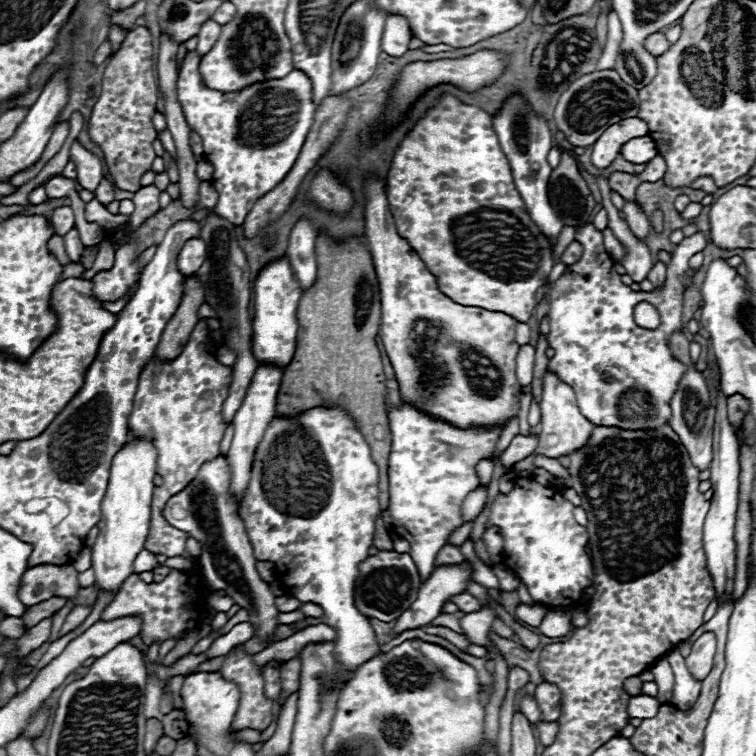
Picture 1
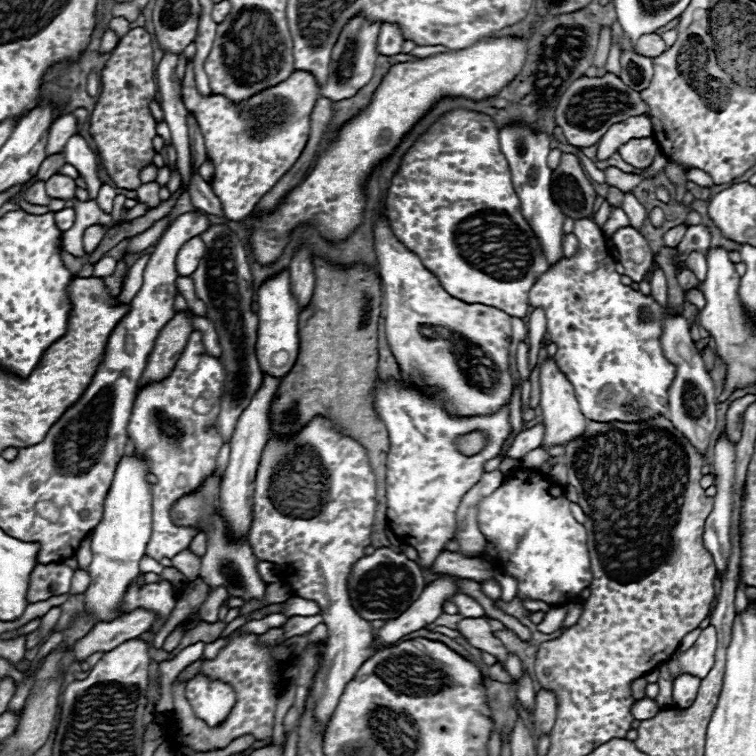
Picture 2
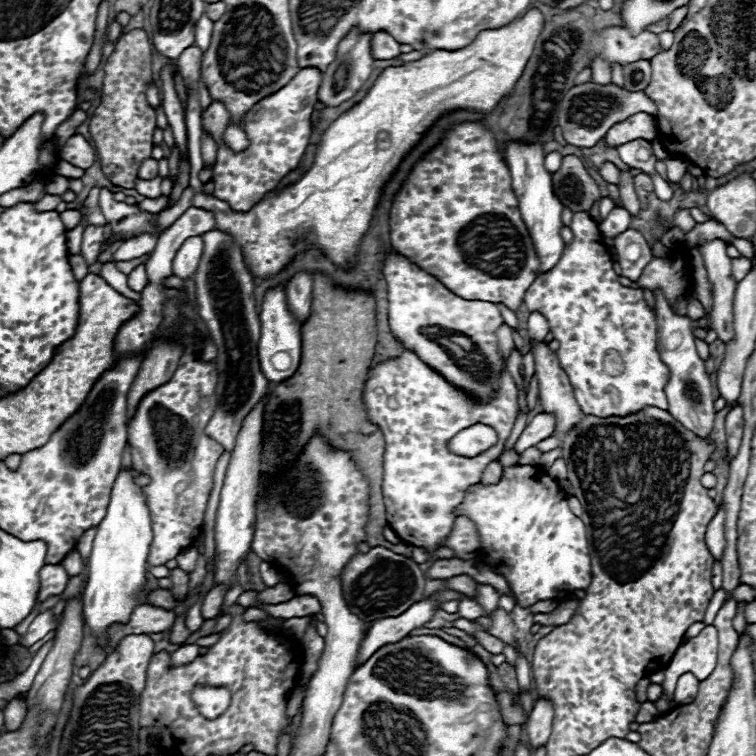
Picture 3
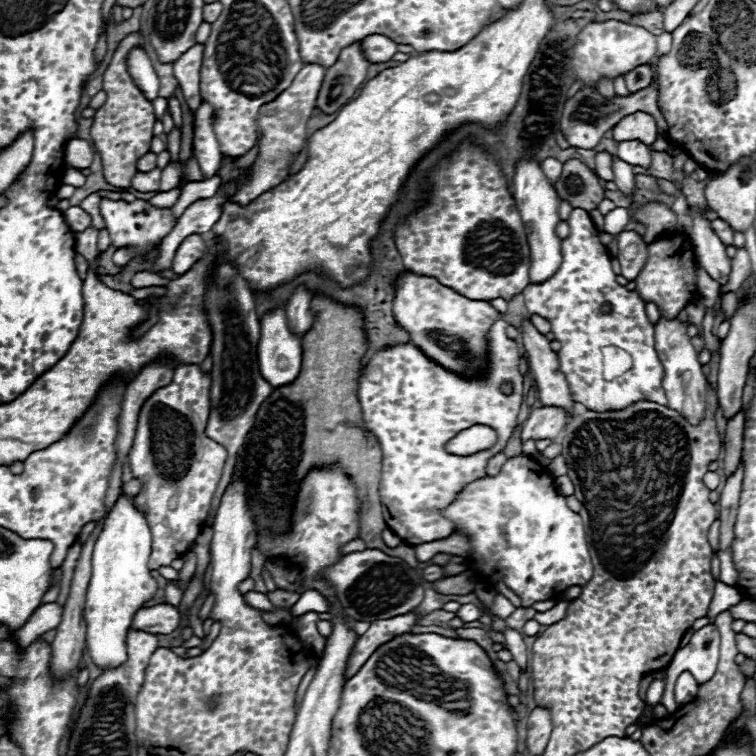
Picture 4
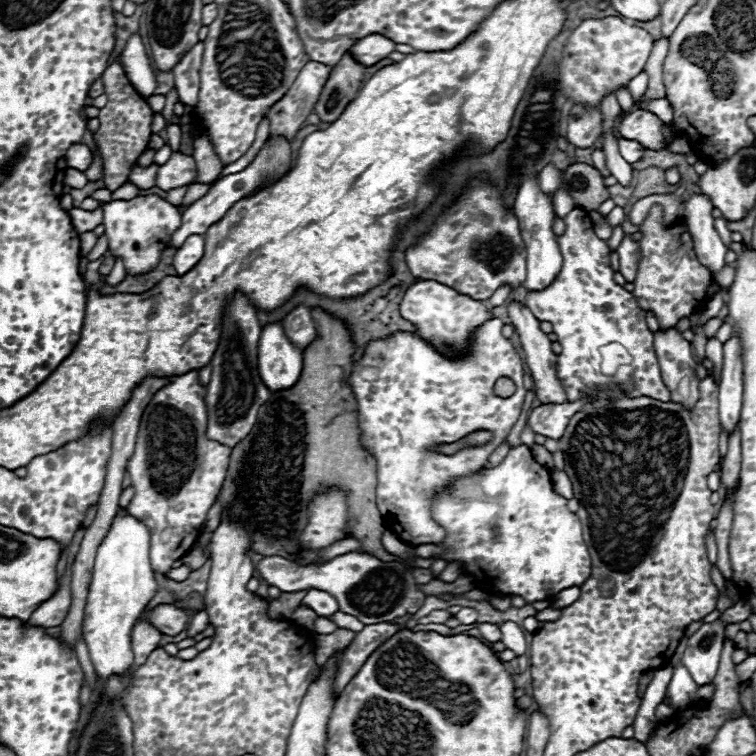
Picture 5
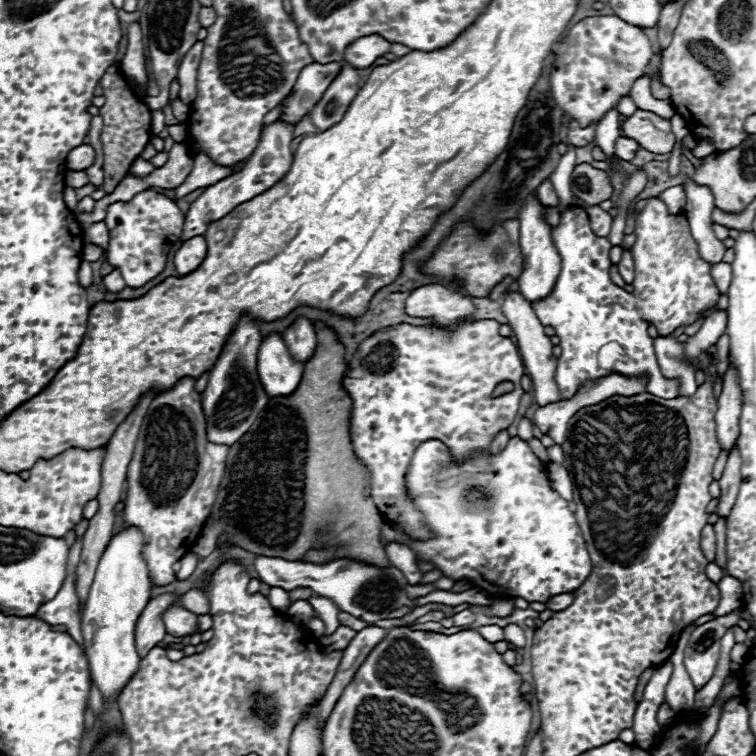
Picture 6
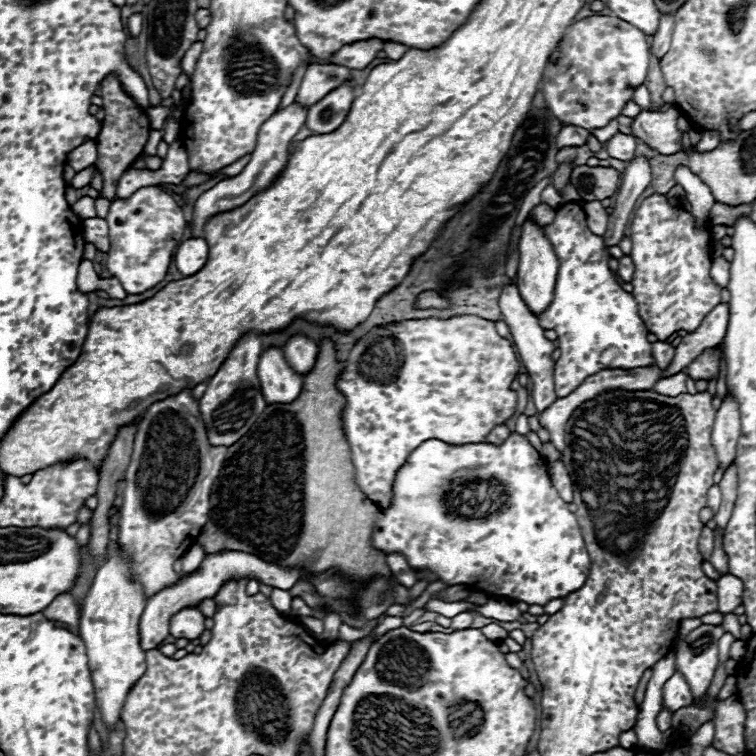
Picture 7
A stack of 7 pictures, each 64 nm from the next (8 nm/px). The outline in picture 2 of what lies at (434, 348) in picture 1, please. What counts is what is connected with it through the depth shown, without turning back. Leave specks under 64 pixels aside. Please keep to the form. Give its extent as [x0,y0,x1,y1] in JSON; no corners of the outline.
[374,216,514,418]

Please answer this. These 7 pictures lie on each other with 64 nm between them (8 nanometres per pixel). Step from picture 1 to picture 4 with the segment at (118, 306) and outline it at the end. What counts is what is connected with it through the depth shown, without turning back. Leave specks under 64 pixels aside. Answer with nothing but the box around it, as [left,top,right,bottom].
[132,272,171,288]

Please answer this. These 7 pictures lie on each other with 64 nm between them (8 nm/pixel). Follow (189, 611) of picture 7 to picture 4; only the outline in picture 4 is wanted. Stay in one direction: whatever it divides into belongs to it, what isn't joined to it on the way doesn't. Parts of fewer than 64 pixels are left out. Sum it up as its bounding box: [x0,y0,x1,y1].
[130,604,180,634]

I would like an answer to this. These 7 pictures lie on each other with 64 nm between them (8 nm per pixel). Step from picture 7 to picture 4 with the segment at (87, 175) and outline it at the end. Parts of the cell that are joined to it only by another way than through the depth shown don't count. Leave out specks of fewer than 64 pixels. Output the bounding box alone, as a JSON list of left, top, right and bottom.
[62,170,86,188]

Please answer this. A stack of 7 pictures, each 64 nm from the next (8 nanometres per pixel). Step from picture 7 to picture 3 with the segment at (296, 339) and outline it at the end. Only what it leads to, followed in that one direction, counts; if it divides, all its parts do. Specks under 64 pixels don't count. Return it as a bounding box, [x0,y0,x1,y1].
[286,270,312,324]

